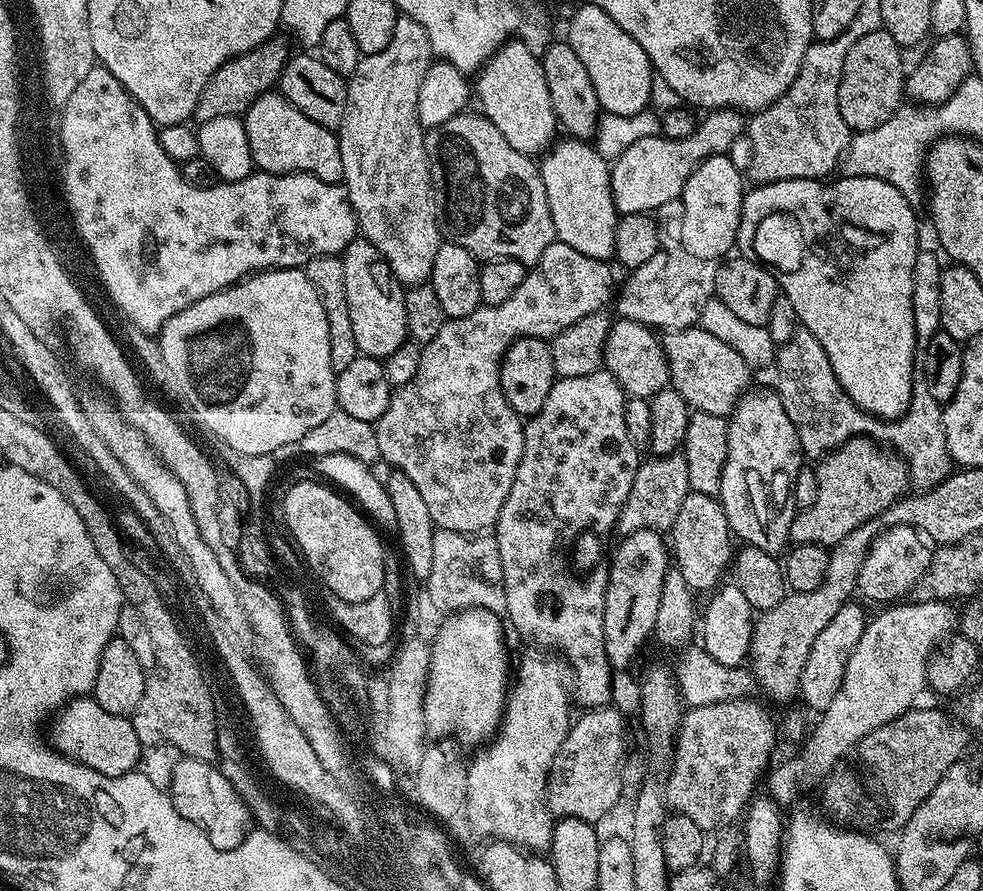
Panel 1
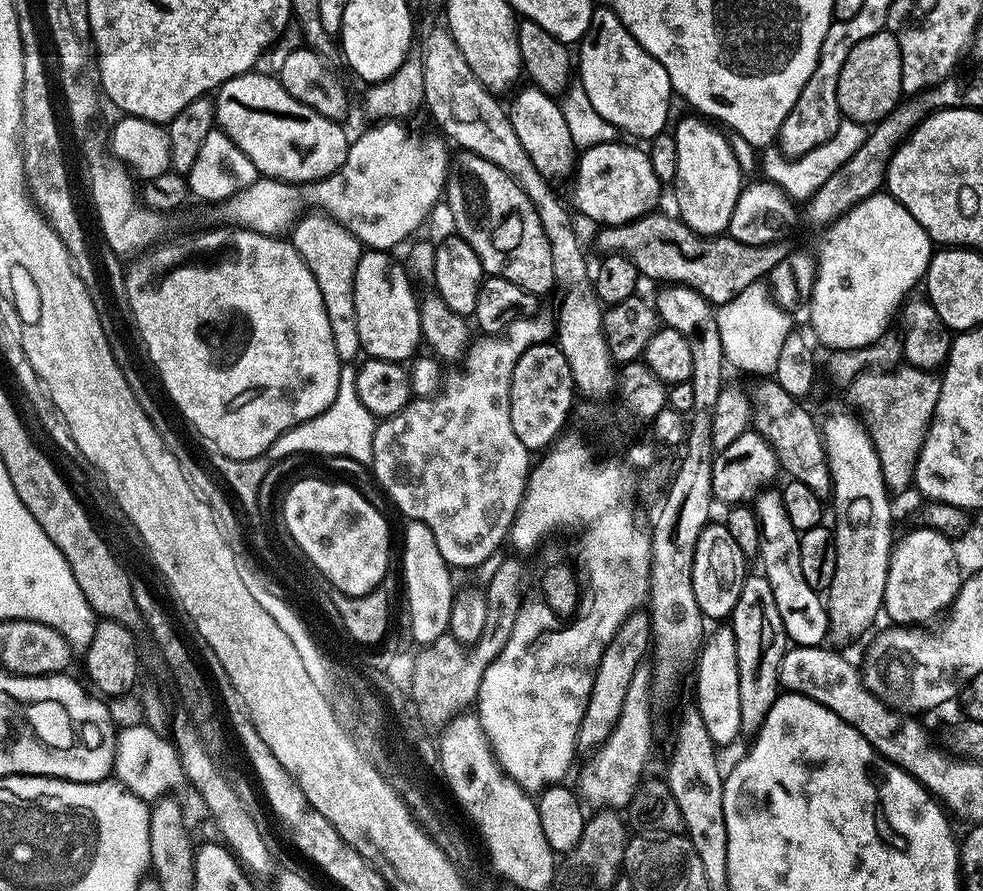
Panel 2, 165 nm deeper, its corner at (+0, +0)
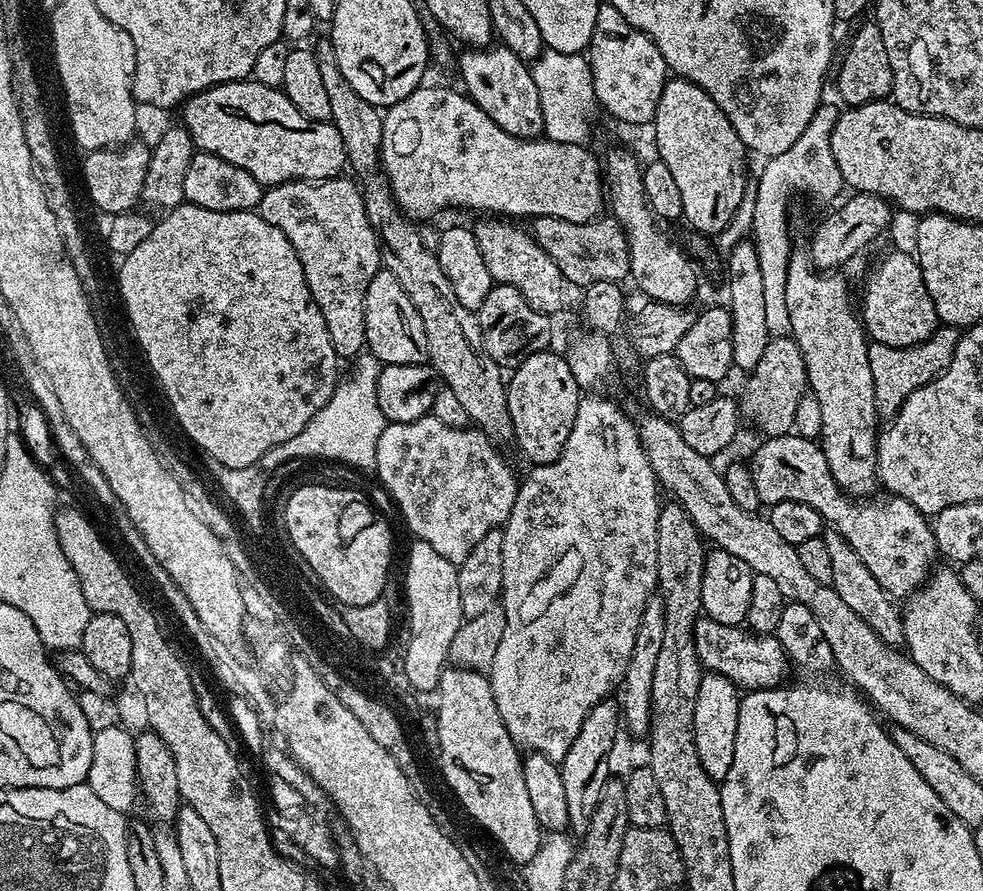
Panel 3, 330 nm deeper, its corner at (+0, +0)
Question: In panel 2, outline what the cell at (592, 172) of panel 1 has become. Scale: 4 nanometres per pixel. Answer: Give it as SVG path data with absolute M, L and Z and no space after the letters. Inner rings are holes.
M527 86L512 100L512 108L507 109L510 122L514 126L514 134L518 134L518 142L530 154L530 162L538 166L538 174L549 178L573 175L578 163L578 149L570 138L570 129L566 126L566 118L562 118L559 103L541 88Z

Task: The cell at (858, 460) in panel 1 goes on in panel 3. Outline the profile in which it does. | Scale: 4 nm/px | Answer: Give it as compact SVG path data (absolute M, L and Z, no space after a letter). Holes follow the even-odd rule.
M951 326L937 327L936 333L924 342L914 346L886 346L885 344L869 343L868 357L870 358L870 374L874 374L874 398L876 411L881 417L895 416L914 390L923 384L928 384L936 379L940 373L946 371L954 358L954 350L958 346L962 332L961 329Z

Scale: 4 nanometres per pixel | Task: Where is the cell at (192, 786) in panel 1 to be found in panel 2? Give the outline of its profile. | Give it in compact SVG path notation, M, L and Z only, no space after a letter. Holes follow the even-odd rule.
M144 722L119 729L116 737L115 779L145 802L155 802L167 797L174 793L172 791L175 790L176 784L185 783L177 745L175 743L172 745L170 741L164 739L168 738L155 732Z

